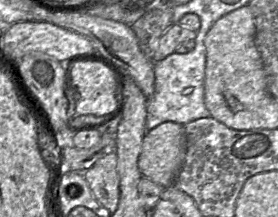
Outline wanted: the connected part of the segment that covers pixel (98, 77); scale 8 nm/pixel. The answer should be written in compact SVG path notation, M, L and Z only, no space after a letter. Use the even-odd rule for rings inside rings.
M84 59L71 68L72 93L65 92L76 114L104 115L121 105L119 74L102 61Z

